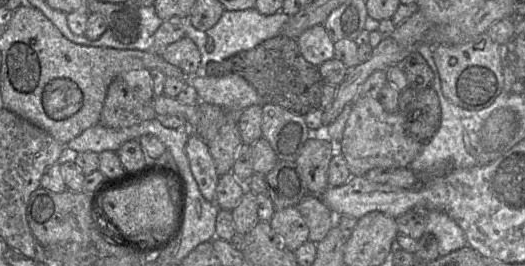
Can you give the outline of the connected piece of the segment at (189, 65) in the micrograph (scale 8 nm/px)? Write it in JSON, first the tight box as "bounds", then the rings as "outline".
{"bounds":[161,36,201,76],"outline":[[[188,36],[168,45],[161,56],[168,63],[180,68],[187,76],[196,75],[201,71],[201,53]]]}

